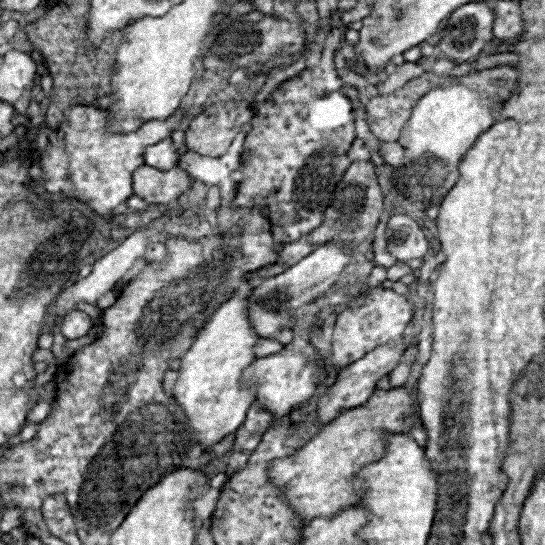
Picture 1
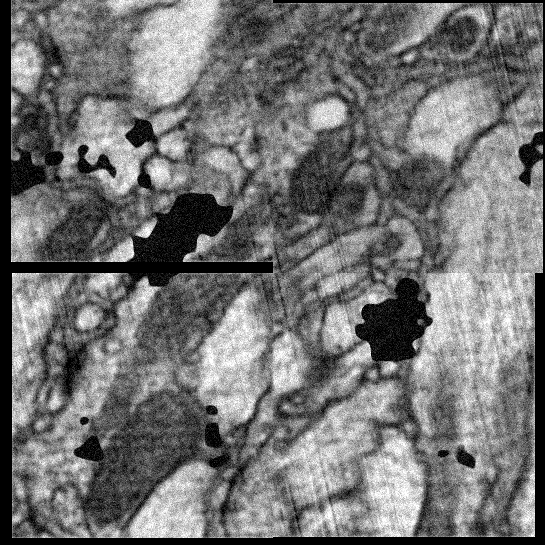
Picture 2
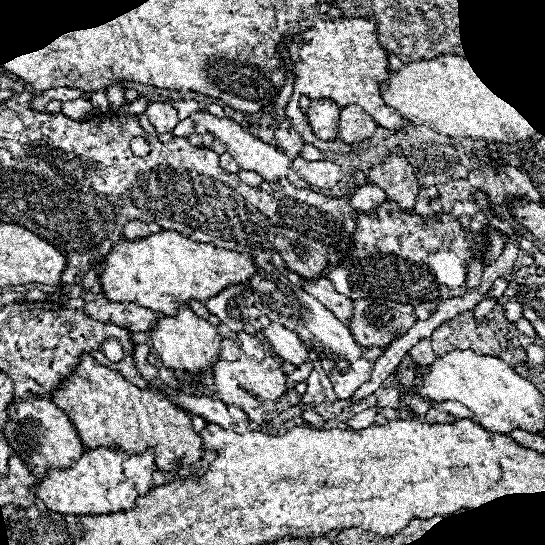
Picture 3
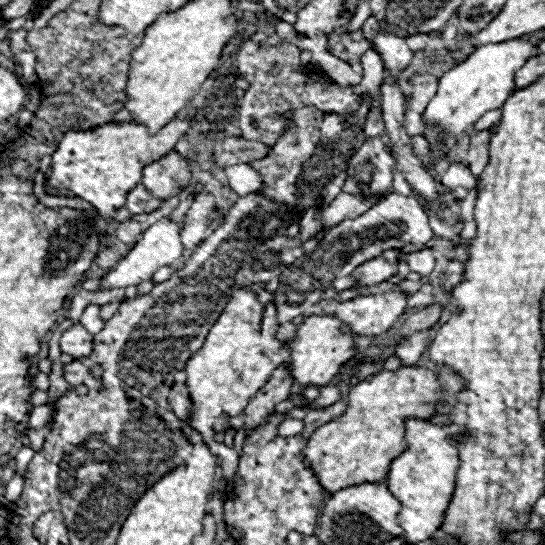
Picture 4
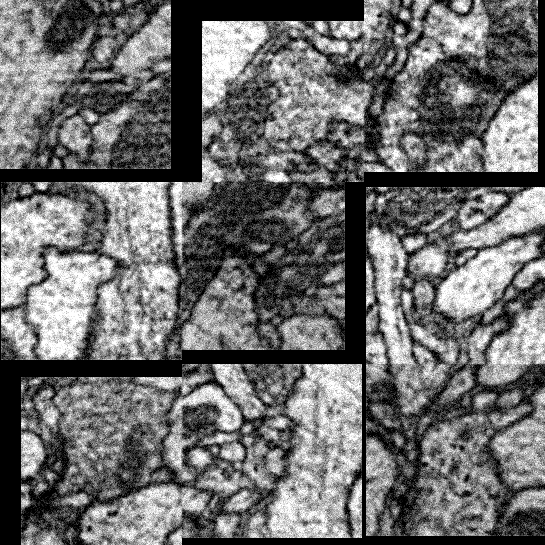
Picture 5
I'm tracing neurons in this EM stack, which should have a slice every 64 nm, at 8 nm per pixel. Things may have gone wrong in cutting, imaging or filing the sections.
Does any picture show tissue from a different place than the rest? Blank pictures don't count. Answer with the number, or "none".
none

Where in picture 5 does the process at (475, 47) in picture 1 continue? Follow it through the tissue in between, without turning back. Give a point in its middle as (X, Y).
(473, 214)

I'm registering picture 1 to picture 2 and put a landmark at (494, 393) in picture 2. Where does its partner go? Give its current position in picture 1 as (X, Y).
(505, 401)

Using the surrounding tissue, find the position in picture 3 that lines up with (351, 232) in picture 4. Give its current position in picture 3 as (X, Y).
(323, 321)

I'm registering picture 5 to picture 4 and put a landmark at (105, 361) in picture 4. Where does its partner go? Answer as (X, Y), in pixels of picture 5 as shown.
(100, 152)

